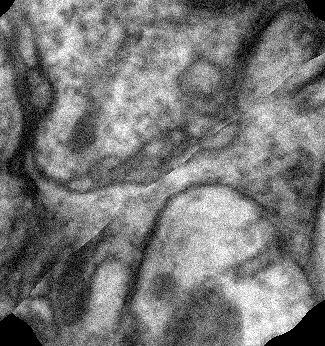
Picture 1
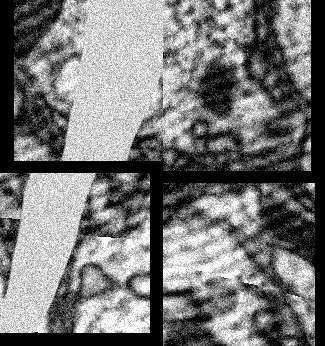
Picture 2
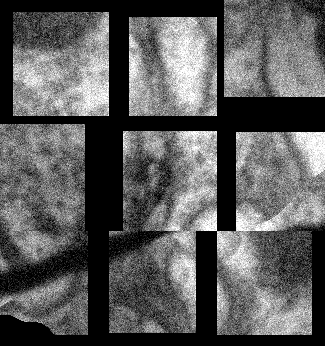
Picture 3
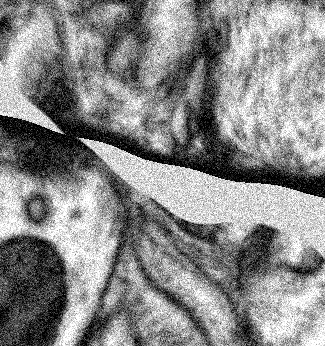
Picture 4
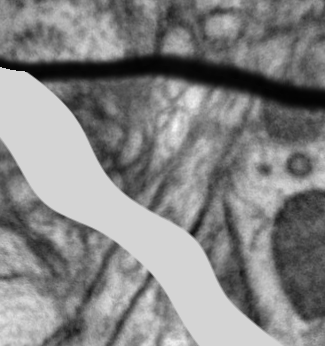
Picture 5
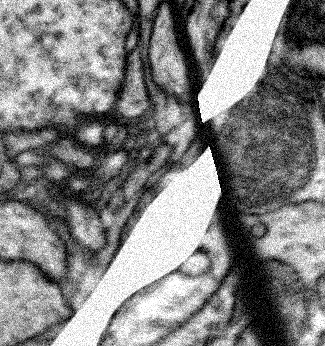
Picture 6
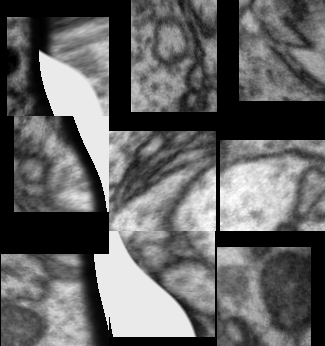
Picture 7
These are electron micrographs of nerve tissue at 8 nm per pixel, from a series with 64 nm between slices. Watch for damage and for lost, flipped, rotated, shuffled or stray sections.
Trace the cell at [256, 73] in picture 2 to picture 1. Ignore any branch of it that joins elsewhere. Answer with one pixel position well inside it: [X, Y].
[43, 96]

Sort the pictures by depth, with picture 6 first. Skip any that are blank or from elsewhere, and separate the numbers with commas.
6, 5, 4, 3, 1, 7, 2

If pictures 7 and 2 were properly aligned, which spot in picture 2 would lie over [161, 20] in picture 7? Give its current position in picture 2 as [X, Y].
[63, 58]

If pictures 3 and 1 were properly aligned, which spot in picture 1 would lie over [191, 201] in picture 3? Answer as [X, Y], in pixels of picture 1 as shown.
[211, 171]

